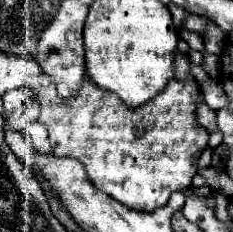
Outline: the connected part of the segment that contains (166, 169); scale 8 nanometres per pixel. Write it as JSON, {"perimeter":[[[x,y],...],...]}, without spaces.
{"perimeter":[[[174,53],[174,77],[168,81],[160,97],[148,101],[148,105],[140,105],[140,109],[128,109],[116,93],[108,93],[96,87],[86,77],[84,85],[78,89],[78,95],[62,99],[56,93],[54,83],[40,85],[34,89],[38,101],[42,105],[42,121],[50,133],[50,145],[56,157],[72,157],[78,159],[90,177],[90,181],[100,189],[106,191],[110,197],[120,201],[126,207],[136,211],[154,211],[164,207],[174,191],[186,191],[192,185],[192,177],[196,175],[196,161],[200,159],[202,151],[208,145],[208,131],[196,119],[196,109],[200,105],[198,83],[190,73],[190,55],[188,53]]]}

